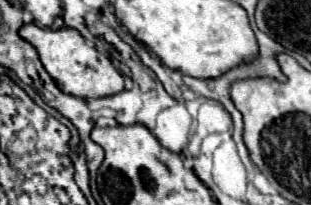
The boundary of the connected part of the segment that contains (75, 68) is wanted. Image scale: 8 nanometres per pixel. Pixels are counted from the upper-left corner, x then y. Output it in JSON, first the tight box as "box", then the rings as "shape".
{"box":[19,24,125,98],"shape":[[[27,24],[19,30],[19,36],[35,46],[43,68],[49,72],[49,76],[57,82],[57,86],[65,94],[77,98],[107,98],[125,90],[123,74],[111,64],[109,58],[105,58],[101,52],[89,46],[77,30],[73,28],[49,30],[49,28],[39,28],[35,24]]]}

